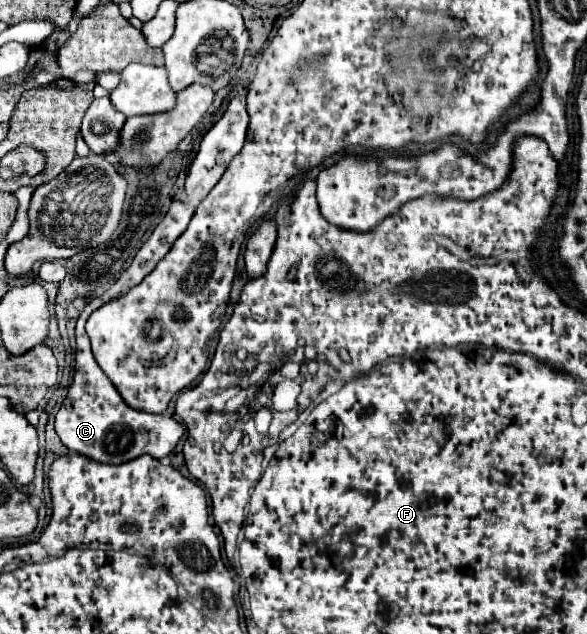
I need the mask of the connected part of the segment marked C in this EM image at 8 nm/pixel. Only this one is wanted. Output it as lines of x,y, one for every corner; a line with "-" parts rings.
77,334
75,339
75,378
65,404
55,416
55,430
61,442
69,450
105,464
123,464
143,454
157,460
171,454
183,436
183,426
167,414
149,414
127,406
95,362
89,342
77,342

